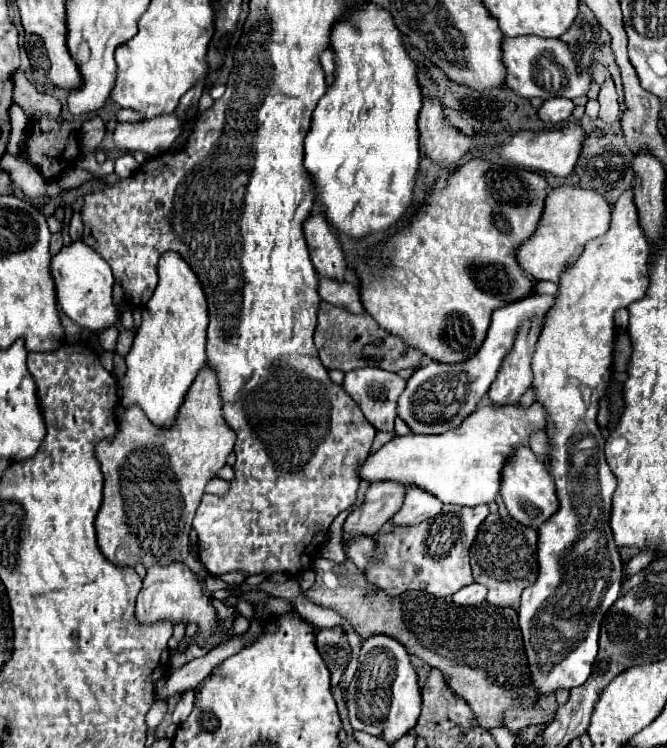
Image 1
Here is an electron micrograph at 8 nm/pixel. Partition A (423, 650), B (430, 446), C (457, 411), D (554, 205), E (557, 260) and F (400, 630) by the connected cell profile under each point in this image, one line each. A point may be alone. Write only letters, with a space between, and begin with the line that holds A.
A F
B
C
D E

